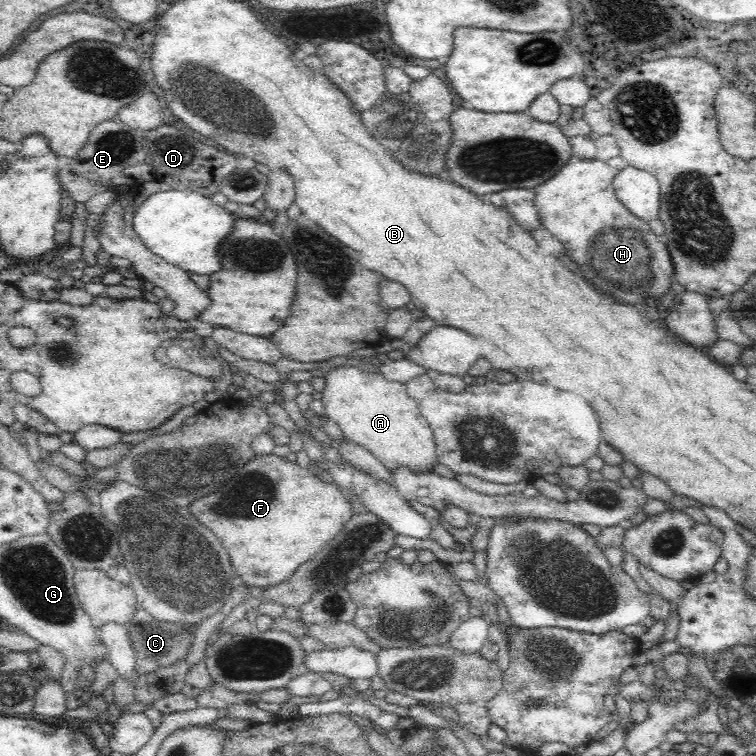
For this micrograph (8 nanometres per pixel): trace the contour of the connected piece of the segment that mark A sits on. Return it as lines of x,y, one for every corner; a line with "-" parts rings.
345,364
331,368
322,377
324,414
340,427
345,438
369,450
387,470
400,465
427,472
436,464
432,429
421,415
417,402
410,398
404,383
386,380
378,370

